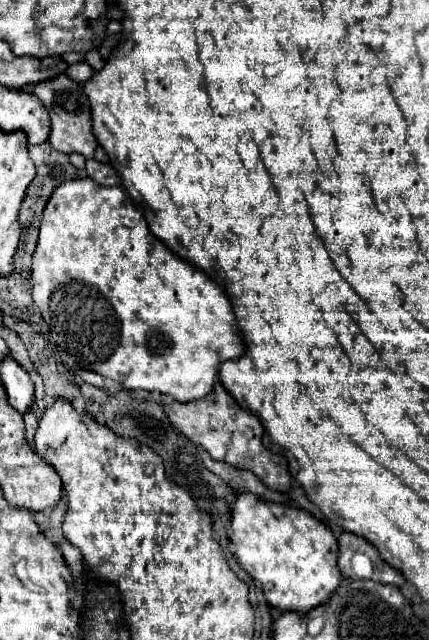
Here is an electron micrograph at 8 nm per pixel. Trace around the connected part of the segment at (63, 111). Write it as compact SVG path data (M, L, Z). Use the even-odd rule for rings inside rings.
M61 74L59 78L53 78L49 82L41 82L35 86L23 86L23 92L31 92L35 94L49 110L51 116L51 136L49 136L49 144L65 154L81 154L85 158L91 158L95 154L97 148L97 138L93 134L93 126L91 126L91 106L87 102L87 96L81 92L81 84L71 80L67 74Z

